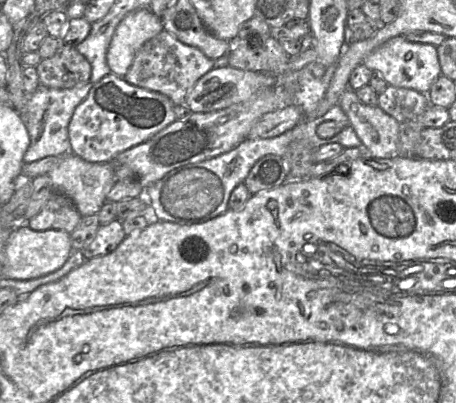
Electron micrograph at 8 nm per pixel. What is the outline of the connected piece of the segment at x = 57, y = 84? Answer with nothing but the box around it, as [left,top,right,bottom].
[36,46,91,89]

